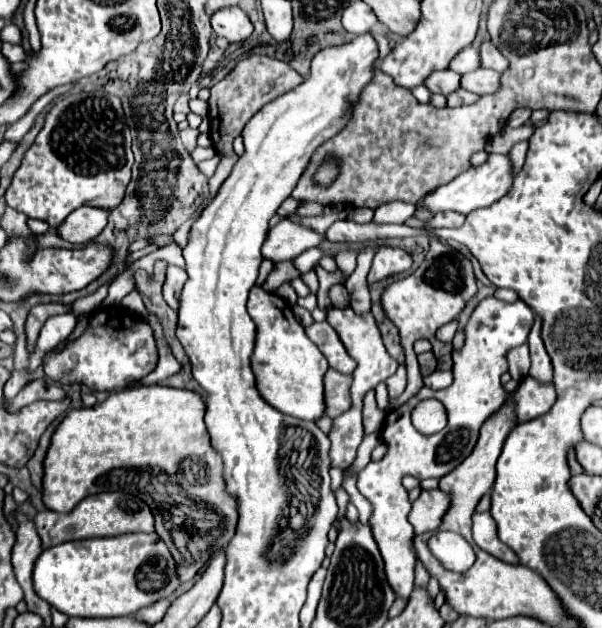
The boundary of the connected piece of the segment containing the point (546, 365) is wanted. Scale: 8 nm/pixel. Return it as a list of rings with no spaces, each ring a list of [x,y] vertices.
[[[536,317],[536,323],[528,335],[528,345],[530,345],[530,357],[532,357],[532,367],[530,367],[530,377],[534,377],[540,383],[552,383],[552,363],[550,357],[542,345],[540,339],[540,323]]]

